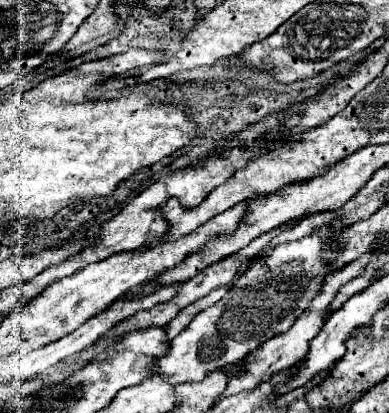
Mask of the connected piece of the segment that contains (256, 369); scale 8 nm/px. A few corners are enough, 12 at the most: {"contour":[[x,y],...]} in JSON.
{"contour":[[351,262],[325,278],[323,294],[249,354],[245,374],[225,396],[251,390],[299,364],[323,328],[339,286],[361,272]]}

